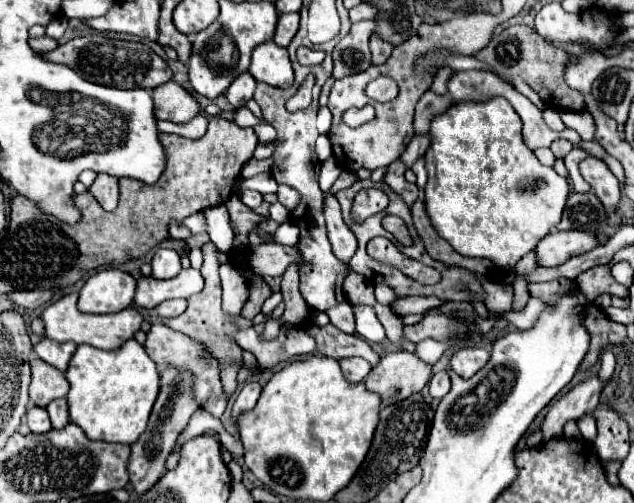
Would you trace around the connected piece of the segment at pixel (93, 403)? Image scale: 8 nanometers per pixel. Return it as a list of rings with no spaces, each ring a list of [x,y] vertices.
[[[128,339],[122,347],[102,351],[92,345],[78,345],[70,359],[70,419],[82,427],[92,441],[134,443],[146,431],[150,411],[160,391],[160,373],[156,363],[136,339]]]

